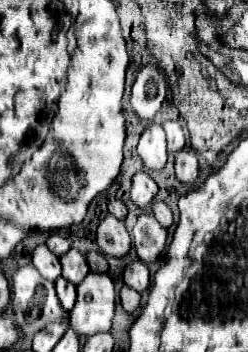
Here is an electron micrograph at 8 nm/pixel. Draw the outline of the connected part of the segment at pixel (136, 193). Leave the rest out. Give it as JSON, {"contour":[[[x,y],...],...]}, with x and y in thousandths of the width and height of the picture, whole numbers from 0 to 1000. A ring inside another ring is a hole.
{"contour":[[[560,489],[536,500],[536,528],[528,528],[528,568],[560,591],[585,591],[617,574],[633,557],[633,523],[593,489]]]}

